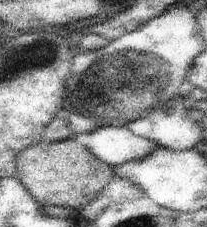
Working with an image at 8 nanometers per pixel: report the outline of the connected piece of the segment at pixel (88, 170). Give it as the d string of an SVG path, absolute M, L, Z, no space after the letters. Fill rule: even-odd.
M75 137L53 143L43 139L24 149L17 157L16 166L20 182L42 206L55 205L79 210L101 197L99 193L113 181L116 174L108 163L97 159Z

